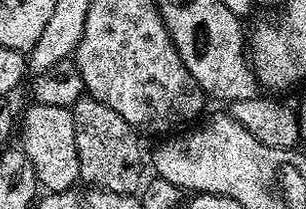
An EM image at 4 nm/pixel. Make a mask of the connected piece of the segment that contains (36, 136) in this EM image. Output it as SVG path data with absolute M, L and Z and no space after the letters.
M32 103L31 109L21 116L23 153L33 162L40 185L47 192L69 192L80 183L77 138L70 108Z

